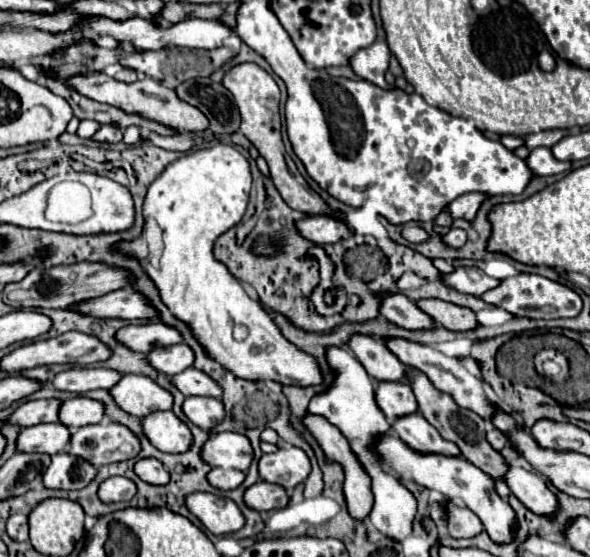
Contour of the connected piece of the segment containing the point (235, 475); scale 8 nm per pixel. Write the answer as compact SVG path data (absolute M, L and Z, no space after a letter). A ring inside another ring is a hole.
M213 467L209 473L207 473L207 481L217 487L217 489L235 489L243 483L245 479L245 473L237 471L237 469L221 469L221 467Z

